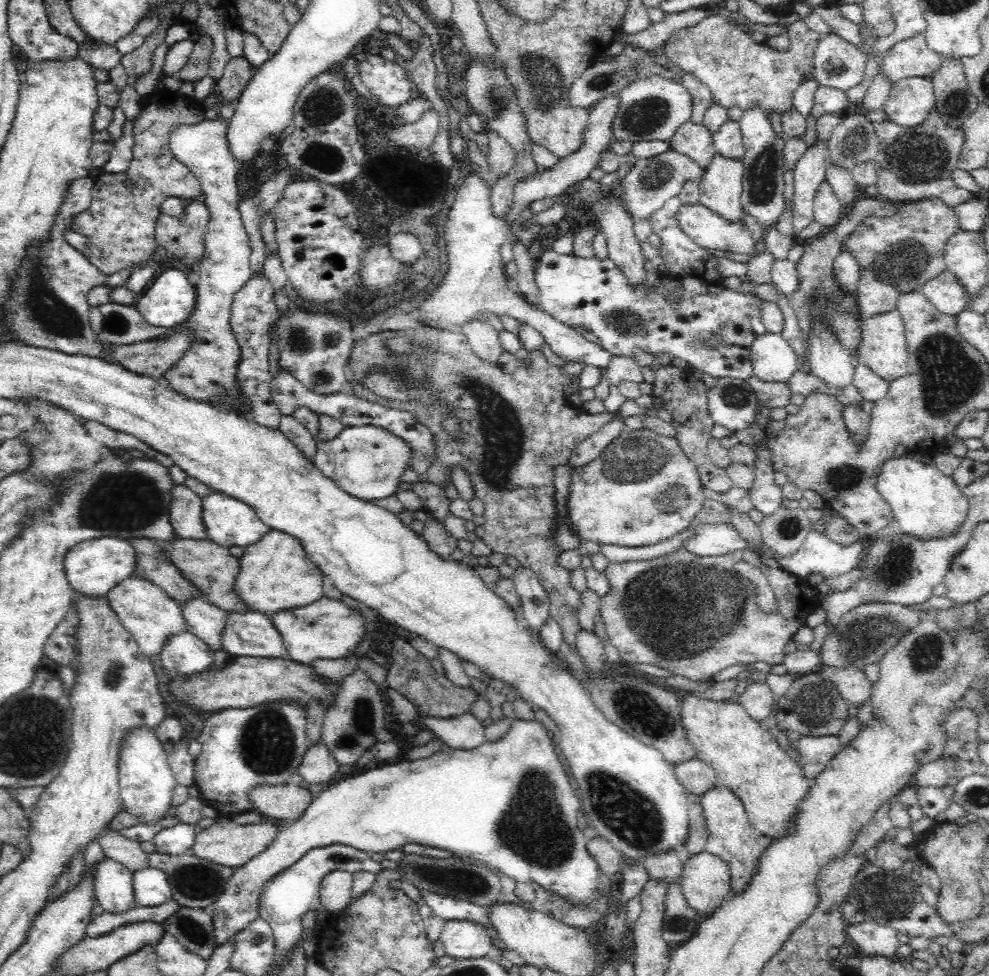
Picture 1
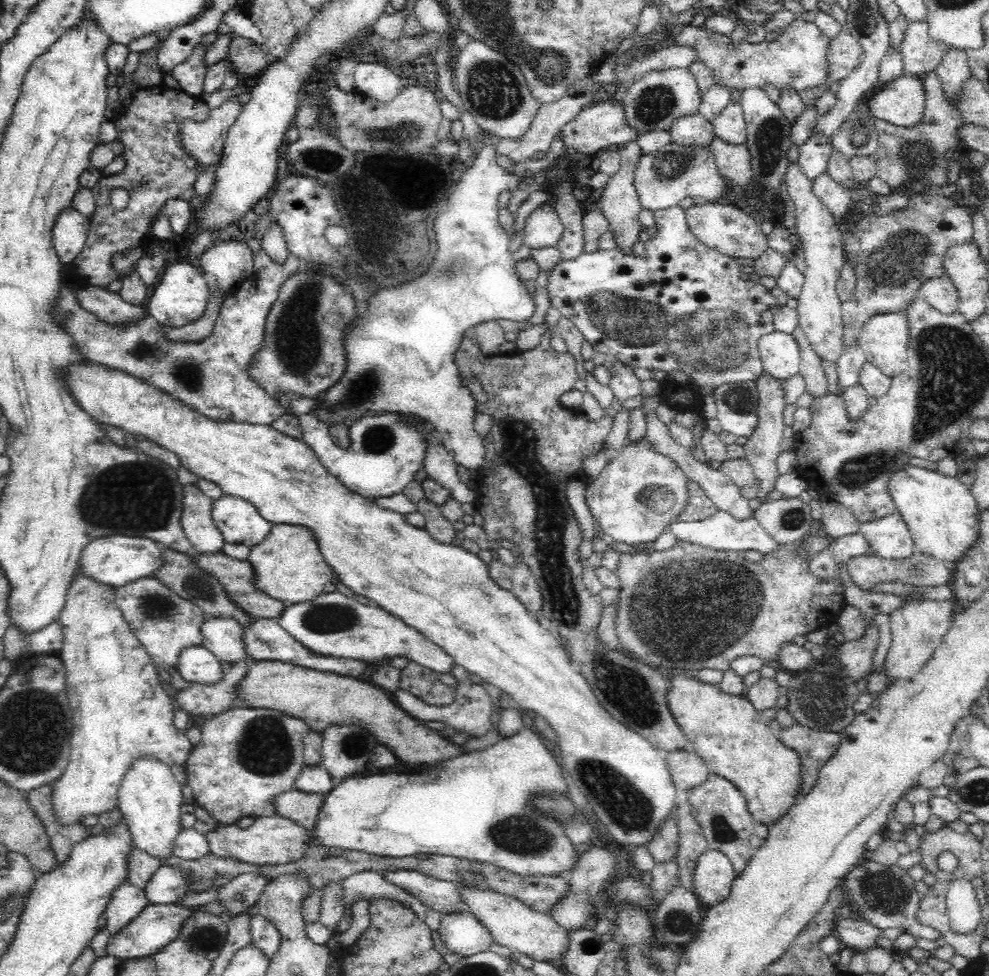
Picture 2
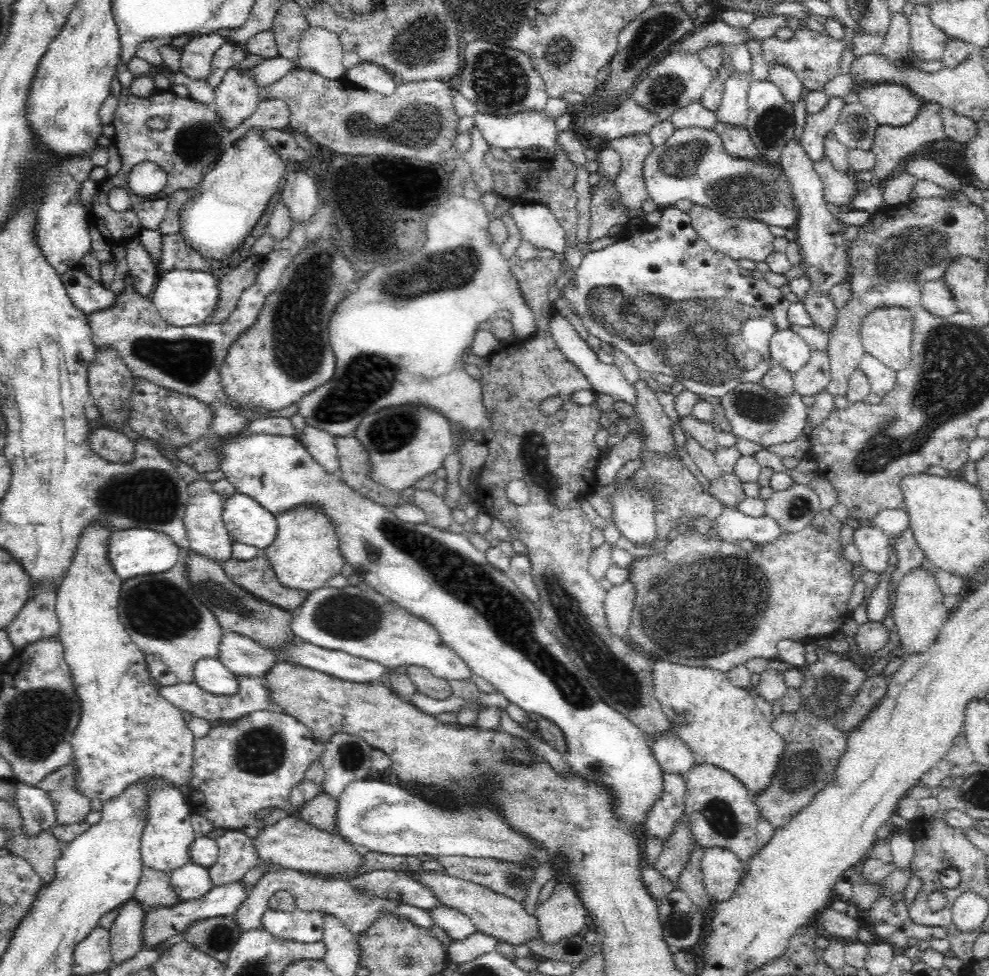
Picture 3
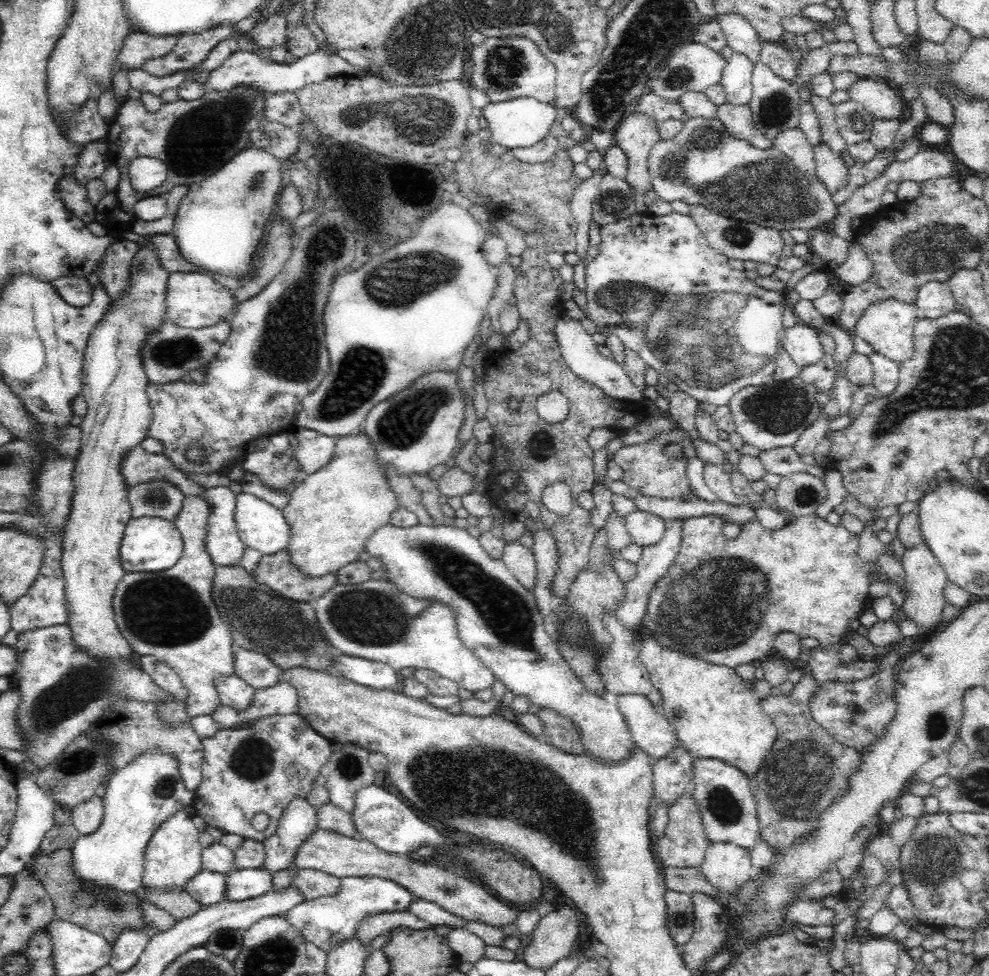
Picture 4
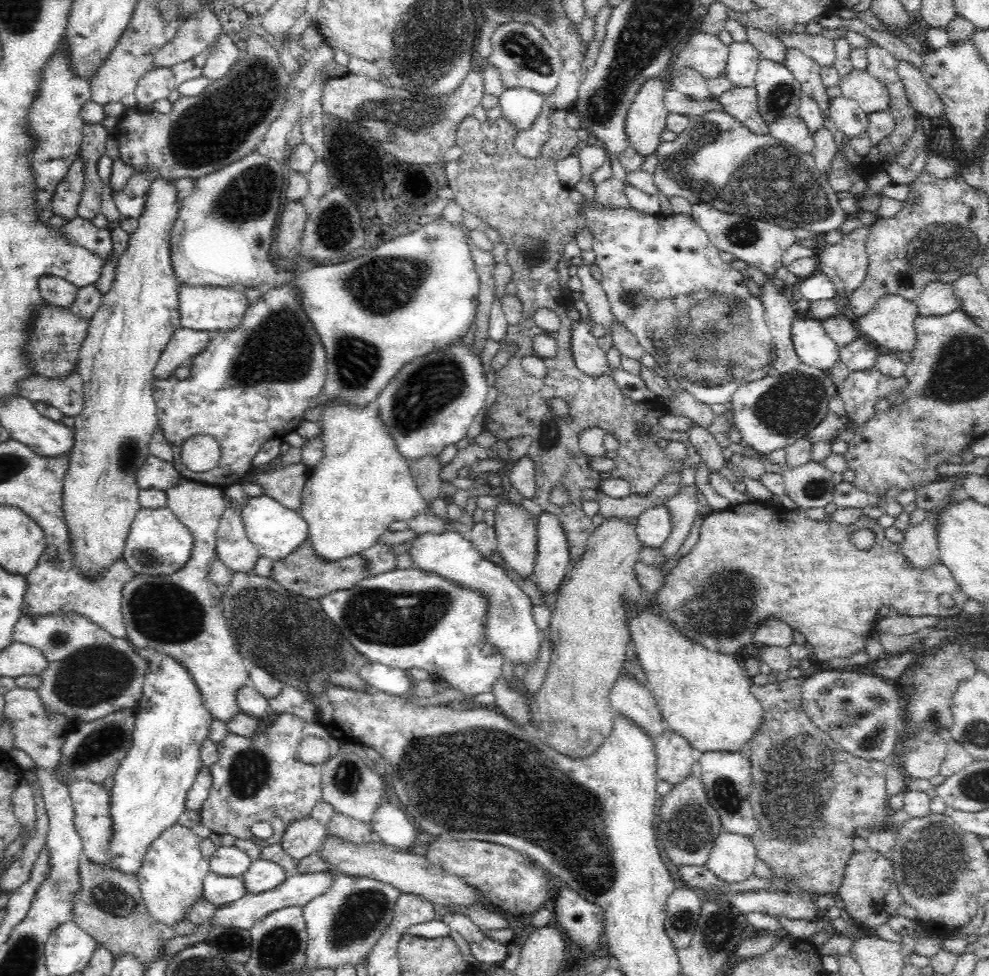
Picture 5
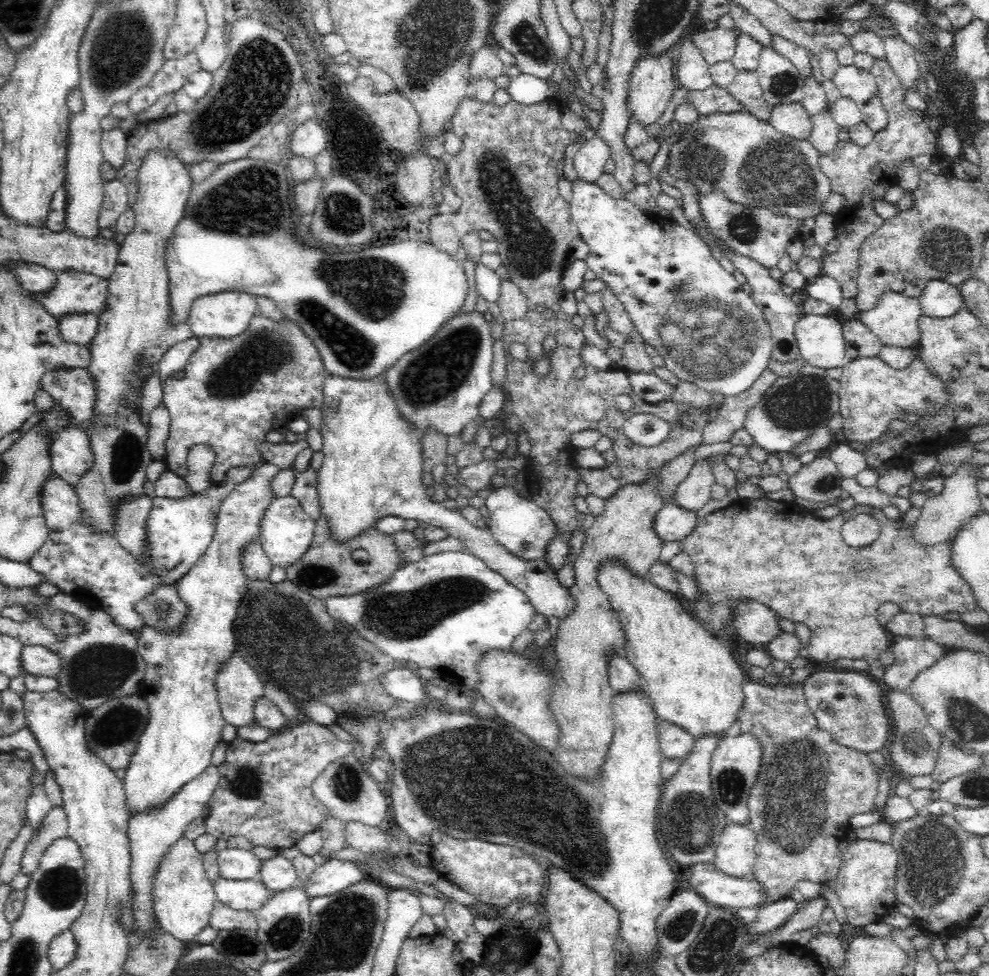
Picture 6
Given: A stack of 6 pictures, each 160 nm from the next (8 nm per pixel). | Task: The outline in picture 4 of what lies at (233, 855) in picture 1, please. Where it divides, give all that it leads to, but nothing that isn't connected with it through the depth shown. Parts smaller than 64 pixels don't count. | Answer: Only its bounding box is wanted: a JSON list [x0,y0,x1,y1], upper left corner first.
[292,829,521,929]

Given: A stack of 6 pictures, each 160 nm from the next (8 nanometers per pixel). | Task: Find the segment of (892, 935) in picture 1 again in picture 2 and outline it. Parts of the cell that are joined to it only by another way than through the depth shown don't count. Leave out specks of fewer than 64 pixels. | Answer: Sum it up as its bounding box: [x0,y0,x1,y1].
[835,918,882,952]

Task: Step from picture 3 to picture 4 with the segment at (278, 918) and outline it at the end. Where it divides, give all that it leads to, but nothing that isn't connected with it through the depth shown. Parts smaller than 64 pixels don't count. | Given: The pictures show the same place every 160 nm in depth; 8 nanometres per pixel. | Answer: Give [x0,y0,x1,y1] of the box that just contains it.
[278,876,415,952]

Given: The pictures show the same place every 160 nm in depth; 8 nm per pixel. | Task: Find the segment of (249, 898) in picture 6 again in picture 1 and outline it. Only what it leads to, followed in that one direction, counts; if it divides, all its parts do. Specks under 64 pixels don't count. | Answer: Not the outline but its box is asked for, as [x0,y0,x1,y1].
[132,866,172,907]

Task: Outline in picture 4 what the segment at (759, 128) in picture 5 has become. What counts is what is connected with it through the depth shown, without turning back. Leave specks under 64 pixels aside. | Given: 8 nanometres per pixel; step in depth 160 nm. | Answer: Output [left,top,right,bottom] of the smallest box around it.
[717,102,773,149]

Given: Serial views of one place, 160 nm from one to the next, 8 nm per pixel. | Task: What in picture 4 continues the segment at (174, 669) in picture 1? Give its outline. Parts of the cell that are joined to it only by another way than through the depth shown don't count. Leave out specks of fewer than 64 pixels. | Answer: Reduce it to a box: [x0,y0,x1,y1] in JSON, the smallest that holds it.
[214,673,253,709]

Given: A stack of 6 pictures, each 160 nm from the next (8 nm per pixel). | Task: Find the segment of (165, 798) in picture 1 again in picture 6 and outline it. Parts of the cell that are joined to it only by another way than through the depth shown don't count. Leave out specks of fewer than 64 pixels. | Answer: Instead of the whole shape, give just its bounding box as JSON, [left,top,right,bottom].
[152,836,216,946]

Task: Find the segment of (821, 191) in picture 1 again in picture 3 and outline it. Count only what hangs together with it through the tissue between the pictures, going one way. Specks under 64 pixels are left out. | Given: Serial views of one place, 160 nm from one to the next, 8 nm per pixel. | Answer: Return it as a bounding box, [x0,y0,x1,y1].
[813,156,858,208]

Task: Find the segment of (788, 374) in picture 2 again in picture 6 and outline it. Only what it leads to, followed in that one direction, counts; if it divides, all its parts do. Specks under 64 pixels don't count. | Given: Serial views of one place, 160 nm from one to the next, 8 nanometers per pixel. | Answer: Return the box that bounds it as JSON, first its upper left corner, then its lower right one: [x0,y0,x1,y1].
[795,314,845,370]

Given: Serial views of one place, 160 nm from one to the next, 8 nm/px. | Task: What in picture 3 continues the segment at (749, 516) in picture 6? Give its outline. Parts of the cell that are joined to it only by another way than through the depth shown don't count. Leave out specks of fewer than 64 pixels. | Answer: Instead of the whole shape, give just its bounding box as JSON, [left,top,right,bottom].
[626,510,855,672]

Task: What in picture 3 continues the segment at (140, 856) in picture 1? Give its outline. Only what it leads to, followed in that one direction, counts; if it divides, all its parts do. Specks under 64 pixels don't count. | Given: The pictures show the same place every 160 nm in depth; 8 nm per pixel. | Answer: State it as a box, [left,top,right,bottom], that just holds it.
[134,865,178,908]

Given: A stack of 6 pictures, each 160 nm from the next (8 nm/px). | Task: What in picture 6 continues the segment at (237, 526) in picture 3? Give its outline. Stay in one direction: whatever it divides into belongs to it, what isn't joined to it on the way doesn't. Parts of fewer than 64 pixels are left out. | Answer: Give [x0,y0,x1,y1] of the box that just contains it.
[257,496,317,567]

